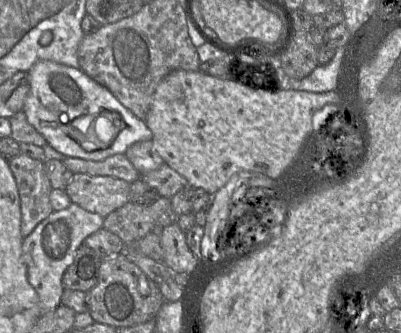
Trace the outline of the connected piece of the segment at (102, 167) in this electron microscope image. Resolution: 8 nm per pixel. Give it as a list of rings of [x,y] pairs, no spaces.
[[[116,154],[103,161],[89,161],[66,156],[63,163],[73,174],[110,176],[129,183],[133,183],[141,177],[124,154]]]

